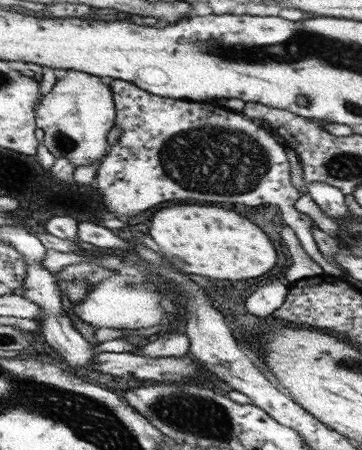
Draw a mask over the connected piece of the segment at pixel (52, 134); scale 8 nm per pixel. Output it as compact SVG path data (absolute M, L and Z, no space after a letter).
M71 69L59 70L51 90L42 96L40 100L41 102L39 102L39 106L35 110L34 123L37 128L43 130L43 145L51 152L54 158L67 159L74 168L91 164L95 160L101 162L109 148L106 138L107 133L114 126L115 118L111 92L108 85L104 85L101 82L101 77Z

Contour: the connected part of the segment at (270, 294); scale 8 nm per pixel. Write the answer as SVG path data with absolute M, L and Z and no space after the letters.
M279 275L279 278L257 287L246 299L245 308L250 315L263 318L270 315L283 304L286 292L291 283Z

